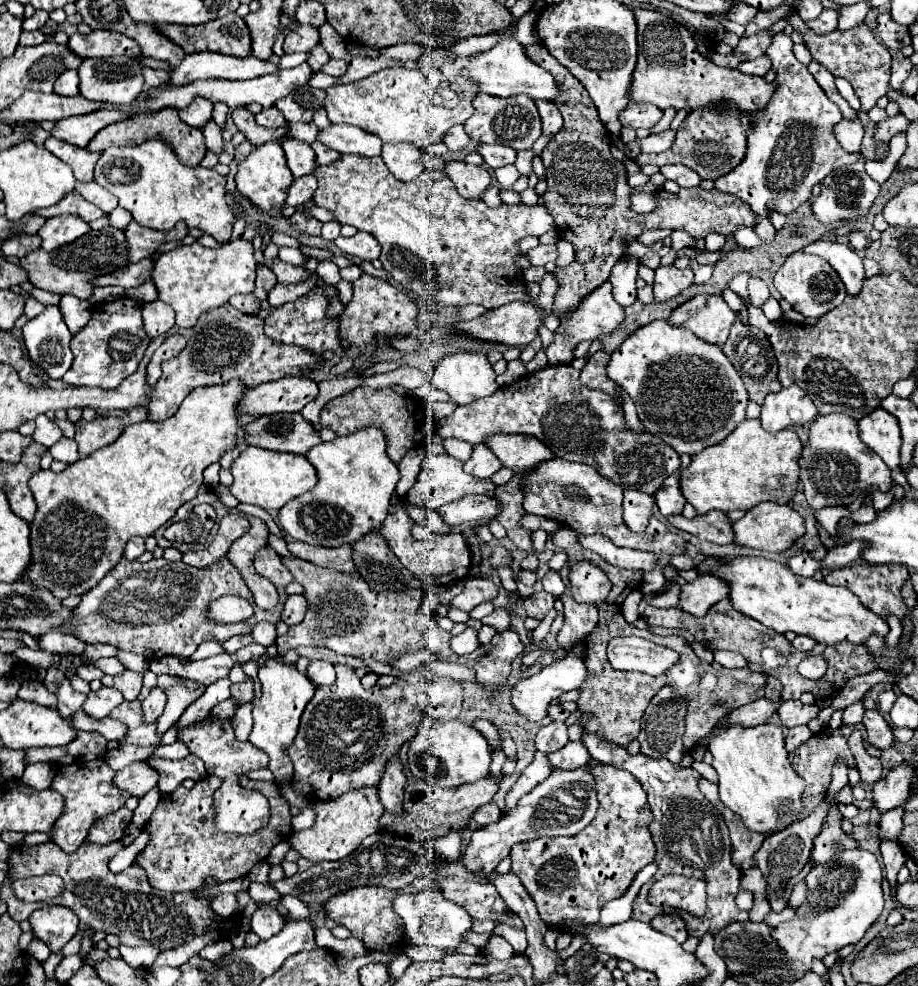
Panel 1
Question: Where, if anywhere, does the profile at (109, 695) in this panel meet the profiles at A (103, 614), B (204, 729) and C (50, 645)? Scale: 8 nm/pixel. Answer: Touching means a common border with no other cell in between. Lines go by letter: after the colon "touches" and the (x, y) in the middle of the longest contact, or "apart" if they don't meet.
A: apart
B: apart
C: apart

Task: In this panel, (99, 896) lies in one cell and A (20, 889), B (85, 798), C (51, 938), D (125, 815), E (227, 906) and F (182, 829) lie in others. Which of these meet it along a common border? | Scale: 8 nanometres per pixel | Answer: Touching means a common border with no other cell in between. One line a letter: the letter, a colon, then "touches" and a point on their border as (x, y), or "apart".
A: touches (36, 876)
B: touches (65, 849)
C: touches (66, 907)
D: touches (102, 843)
E: touches (214, 910)
F: touches (157, 887)

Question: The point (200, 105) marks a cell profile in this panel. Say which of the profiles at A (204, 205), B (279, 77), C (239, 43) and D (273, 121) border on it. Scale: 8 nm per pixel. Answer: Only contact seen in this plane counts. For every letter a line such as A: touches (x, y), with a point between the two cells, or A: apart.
A: apart
B: touches (195, 97)
C: apart
D: apart

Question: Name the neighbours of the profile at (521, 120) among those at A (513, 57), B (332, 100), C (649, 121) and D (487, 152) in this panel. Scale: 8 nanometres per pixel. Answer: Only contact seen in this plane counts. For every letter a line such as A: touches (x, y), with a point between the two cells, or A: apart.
A: touches (494, 94)
B: touches (473, 112)
C: apart
D: touches (499, 143)

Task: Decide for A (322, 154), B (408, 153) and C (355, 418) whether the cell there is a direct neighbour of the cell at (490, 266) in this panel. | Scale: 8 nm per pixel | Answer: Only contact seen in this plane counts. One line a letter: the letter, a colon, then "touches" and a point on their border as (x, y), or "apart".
A: touches (329, 163)
B: touches (394, 175)
C: apart

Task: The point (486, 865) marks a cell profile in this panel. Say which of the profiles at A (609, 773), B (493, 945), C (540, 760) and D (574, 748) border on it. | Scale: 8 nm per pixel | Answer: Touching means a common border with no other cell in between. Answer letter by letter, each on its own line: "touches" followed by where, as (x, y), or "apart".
A: touches (568, 835)
B: apart
C: touches (529, 791)
D: touches (572, 769)

